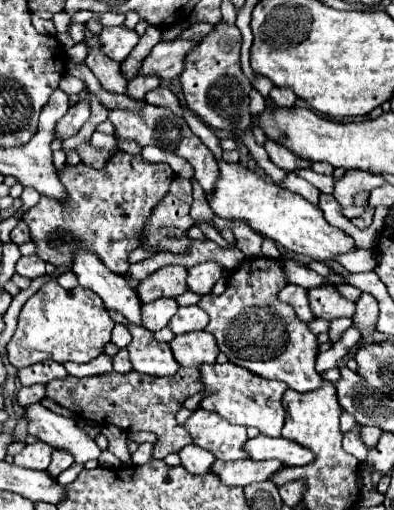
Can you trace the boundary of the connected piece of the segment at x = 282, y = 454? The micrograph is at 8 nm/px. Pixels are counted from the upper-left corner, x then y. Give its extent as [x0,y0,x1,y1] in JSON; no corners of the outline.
[245,433,315,467]

